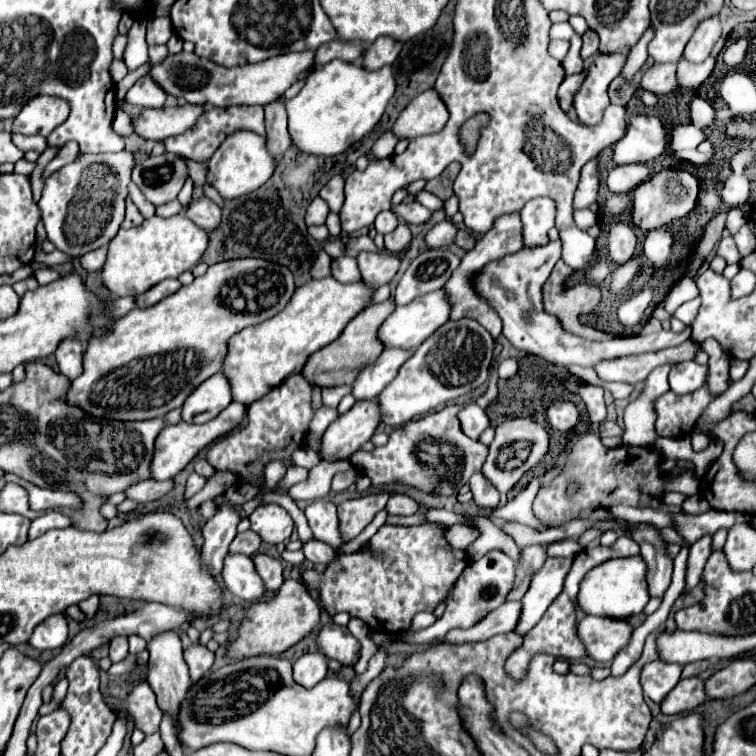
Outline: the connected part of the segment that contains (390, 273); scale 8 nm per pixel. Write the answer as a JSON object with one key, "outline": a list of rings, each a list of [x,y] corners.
{"outline":[[[361,251],[357,255],[357,265],[359,265],[363,281],[377,289],[395,277],[395,273],[399,269],[399,259],[395,255]]]}

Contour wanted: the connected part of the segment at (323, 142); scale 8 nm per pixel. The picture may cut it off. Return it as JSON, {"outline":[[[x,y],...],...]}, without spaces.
{"outline":[[[335,59],[325,67],[317,67],[307,77],[299,95],[287,101],[291,139],[305,153],[325,157],[339,155],[375,129],[395,91],[397,81],[393,79],[391,65],[379,71],[369,71],[361,65]]]}

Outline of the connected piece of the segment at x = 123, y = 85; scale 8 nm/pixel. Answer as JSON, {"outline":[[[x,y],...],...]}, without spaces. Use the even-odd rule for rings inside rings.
{"outline":[[[150,62],[140,66],[135,71],[129,71],[128,74],[119,82],[115,84],[116,98],[124,99],[128,90],[134,85],[137,79],[148,74],[151,68]]]}

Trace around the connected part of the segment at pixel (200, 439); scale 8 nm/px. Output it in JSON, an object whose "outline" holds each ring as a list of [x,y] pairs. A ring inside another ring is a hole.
{"outline":[[[233,401],[225,411],[221,411],[215,419],[207,421],[205,425],[195,425],[195,423],[177,423],[177,425],[167,425],[161,435],[157,437],[157,443],[155,443],[155,453],[153,453],[153,463],[151,463],[151,477],[153,479],[171,479],[175,477],[179,471],[183,471],[187,467],[187,463],[201,451],[205,449],[207,445],[211,445],[215,439],[235,431],[235,429],[241,429],[245,427],[245,415],[247,415],[247,405],[243,403],[237,403]]]}

